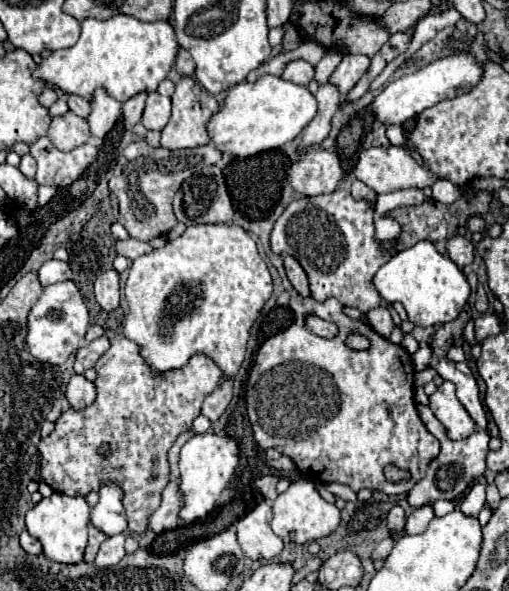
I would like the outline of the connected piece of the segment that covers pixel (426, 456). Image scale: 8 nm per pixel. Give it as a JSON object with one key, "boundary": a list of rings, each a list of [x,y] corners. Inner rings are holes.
{"boundary":[[[292,291],[288,305],[290,305],[290,309],[294,311],[294,323],[292,323],[286,331],[282,331],[282,333],[270,337],[270,339],[266,339],[266,341],[260,345],[260,349],[258,349],[258,353],[256,353],[256,359],[254,359],[254,365],[252,365],[252,369],[250,369],[248,383],[246,383],[246,395],[244,395],[244,397],[246,397],[248,419],[250,419],[250,425],[252,425],[252,429],[254,429],[254,439],[256,439],[256,443],[258,443],[262,449],[274,447],[274,449],[278,449],[280,453],[288,455],[288,457],[296,463],[296,467],[300,469],[300,473],[302,473],[306,479],[314,481],[314,483],[342,483],[342,485],[348,485],[348,487],[354,489],[354,491],[360,491],[360,489],[372,489],[372,491],[376,491],[376,489],[380,489],[380,491],[384,491],[384,493],[388,493],[388,495],[404,495],[404,493],[408,493],[408,491],[424,477],[424,471],[428,469],[428,463],[430,463],[430,461],[438,455],[438,451],[440,451],[440,443],[436,443],[436,439],[434,439],[432,435],[428,435],[428,429],[422,425],[422,421],[420,421],[420,417],[418,417],[416,403],[412,401],[412,397],[414,397],[414,363],[412,363],[412,357],[408,355],[408,351],[406,351],[402,345],[390,343],[388,339],[384,339],[384,337],[378,335],[376,331],[374,331],[374,347],[372,347],[372,349],[368,349],[368,351],[350,351],[350,349],[344,345],[346,333],[348,333],[350,329],[356,329],[356,325],[366,325],[366,323],[360,321],[360,319],[352,319],[352,317],[344,315],[344,311],[342,311],[344,305],[342,305],[338,299],[326,299],[324,303],[318,303],[318,301],[314,301],[312,297],[302,299],[296,291]],[[308,313],[314,313],[316,317],[334,323],[334,325],[338,327],[338,335],[332,337],[332,339],[324,339],[324,337],[318,337],[318,335],[314,335],[312,331],[308,331],[306,325],[304,325],[304,319],[306,319]],[[386,465],[396,465],[398,469],[408,469],[408,471],[412,473],[410,483],[388,483],[386,477],[384,477],[384,467],[386,467]]]}

